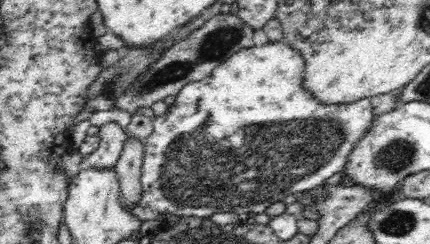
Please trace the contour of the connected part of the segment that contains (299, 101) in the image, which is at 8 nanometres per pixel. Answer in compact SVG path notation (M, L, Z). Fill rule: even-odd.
M283 41L268 42L239 50L206 78L186 84L167 113L153 121L152 134L144 141L143 193L139 205L129 212L144 221L158 219L158 214L206 219L216 212L264 213L274 202L282 202L296 192L312 190L344 169L354 143L363 137L366 126L372 122L370 99L347 105L318 103L302 87L302 72L304 58L300 51Z

